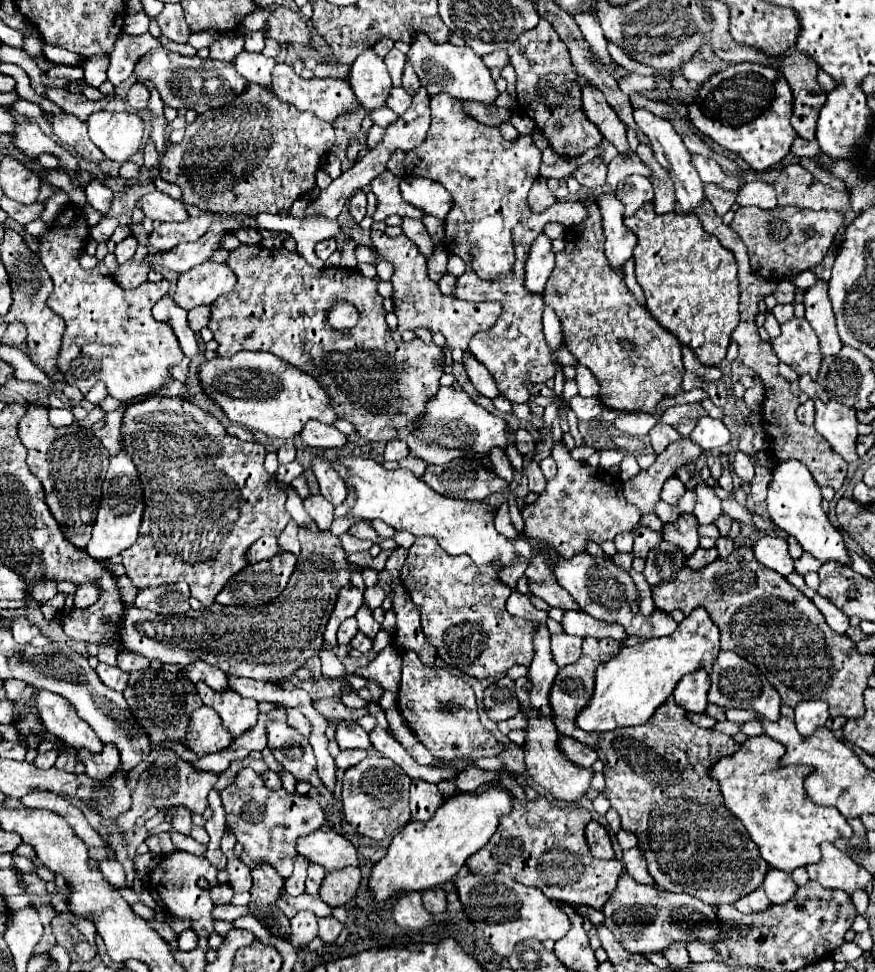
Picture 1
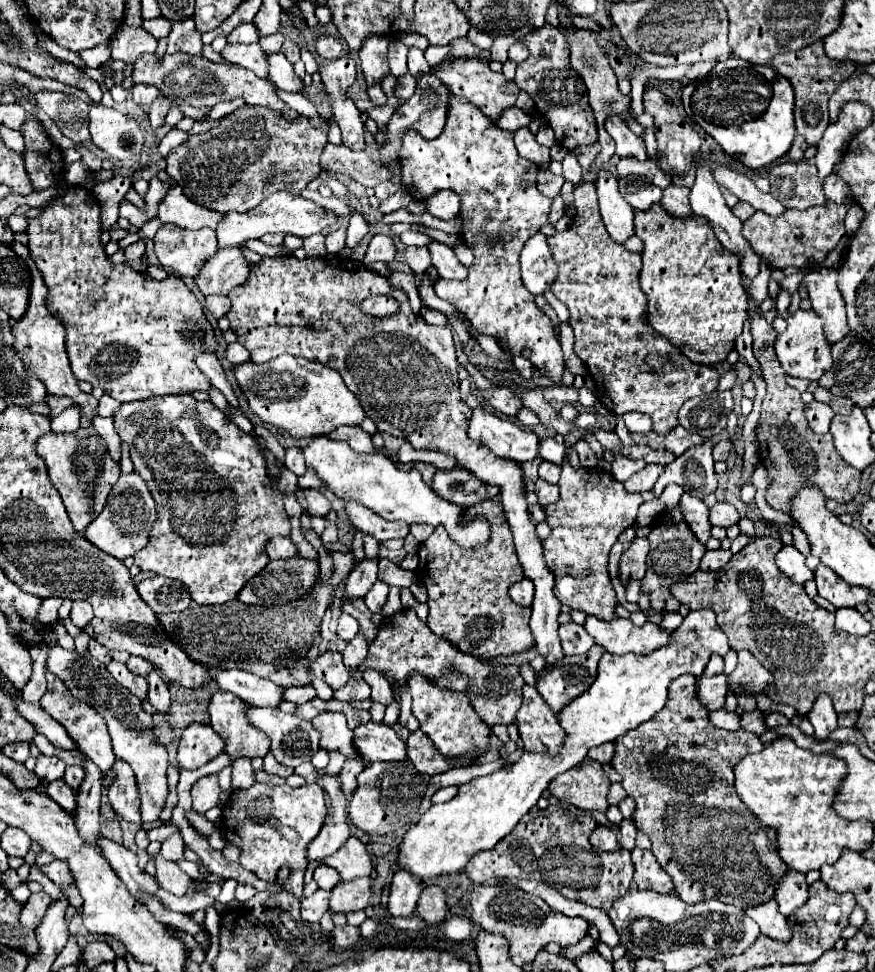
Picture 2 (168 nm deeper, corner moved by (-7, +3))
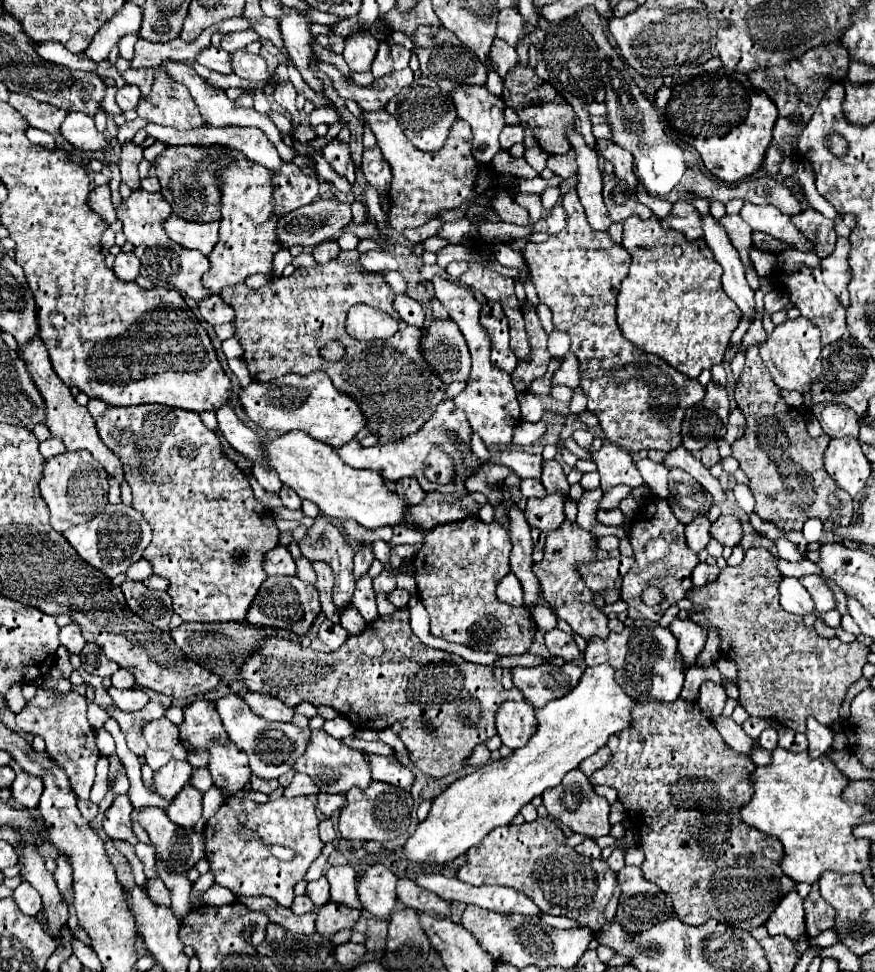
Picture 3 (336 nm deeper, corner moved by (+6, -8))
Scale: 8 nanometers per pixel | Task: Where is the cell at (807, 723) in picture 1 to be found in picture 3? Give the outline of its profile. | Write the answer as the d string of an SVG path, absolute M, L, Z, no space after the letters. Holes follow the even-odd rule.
M807 718L807 740L809 740L809 756L819 758L825 754L825 750L831 748L833 732L829 726L819 724L815 718Z

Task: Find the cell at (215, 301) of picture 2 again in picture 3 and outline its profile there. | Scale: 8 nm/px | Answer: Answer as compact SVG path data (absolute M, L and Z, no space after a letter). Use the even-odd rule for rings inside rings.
M207 296L203 302L199 302L199 312L211 326L227 324L235 318L235 312L221 300L221 296Z

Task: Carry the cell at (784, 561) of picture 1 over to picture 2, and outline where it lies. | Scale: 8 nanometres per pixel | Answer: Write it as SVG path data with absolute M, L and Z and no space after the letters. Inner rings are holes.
M782 547L776 555L776 565L780 567L780 571L792 579L798 585L804 585L806 581L814 579L814 573L806 567L804 563L804 555L796 549L796 547Z

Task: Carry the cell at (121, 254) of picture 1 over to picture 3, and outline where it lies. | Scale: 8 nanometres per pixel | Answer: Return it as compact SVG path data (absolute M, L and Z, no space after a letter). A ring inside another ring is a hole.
M121 252L121 254L115 258L113 272L117 274L117 278L123 278L123 280L127 280L127 282L135 280L137 274L139 274L139 258L135 258L133 252Z

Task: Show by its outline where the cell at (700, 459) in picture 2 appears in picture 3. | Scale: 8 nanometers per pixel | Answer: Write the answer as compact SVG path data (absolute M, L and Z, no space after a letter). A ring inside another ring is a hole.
M671 468L669 470L669 506L673 514L683 522L691 522L697 516L707 514L707 510L713 506L711 494L699 486L685 470Z

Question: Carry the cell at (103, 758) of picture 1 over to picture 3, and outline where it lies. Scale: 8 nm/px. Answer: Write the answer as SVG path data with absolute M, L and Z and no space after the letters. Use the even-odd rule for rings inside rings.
M119 794L115 796L113 804L109 810L105 810L105 818L103 818L103 830L107 832L109 838L113 840L125 840L129 844L137 844L137 838L131 830L131 818L129 814L133 812L133 804L129 800L127 794Z

